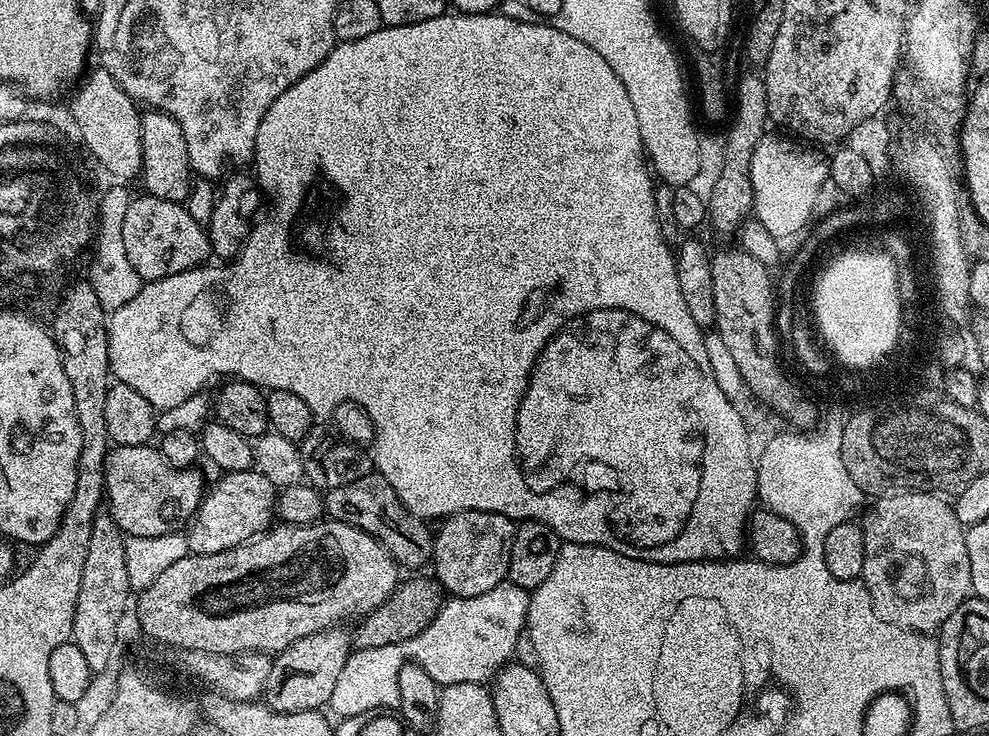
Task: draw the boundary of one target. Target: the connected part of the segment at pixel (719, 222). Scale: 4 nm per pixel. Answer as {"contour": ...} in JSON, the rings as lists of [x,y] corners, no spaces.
{"contour":[[[763,75],[744,76],[734,92],[734,115],[731,117],[732,129],[728,132],[728,141],[724,144],[724,157],[721,158],[720,173],[712,184],[712,193],[706,196],[706,220],[716,232],[735,233],[740,225],[753,215],[752,179],[750,178],[750,162],[754,158],[754,150],[758,142],[763,140],[769,127],[768,103],[766,102],[766,86]]]}

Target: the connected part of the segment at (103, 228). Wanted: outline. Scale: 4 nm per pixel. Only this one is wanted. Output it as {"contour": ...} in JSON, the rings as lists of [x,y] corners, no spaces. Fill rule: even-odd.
{"contour":[[[120,182],[109,185],[97,205],[97,227],[90,250],[92,258],[90,268],[86,273],[86,279],[94,290],[94,294],[97,295],[98,302],[101,302],[107,312],[130,302],[144,285],[144,281],[131,265],[130,258],[126,257],[126,248],[123,245],[123,219],[126,218],[126,211],[129,209],[129,202],[132,199],[132,193],[127,188],[129,188],[127,185]]]}

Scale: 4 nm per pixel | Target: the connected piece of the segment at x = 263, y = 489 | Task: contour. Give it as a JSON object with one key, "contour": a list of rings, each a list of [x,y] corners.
{"contour":[[[246,469],[241,472],[225,472],[220,478],[213,484],[211,481],[204,497],[200,499],[198,510],[187,525],[189,553],[198,556],[218,554],[222,550],[244,544],[261,532],[267,532],[277,515],[278,490],[270,482],[270,478],[266,478],[266,474]]]}

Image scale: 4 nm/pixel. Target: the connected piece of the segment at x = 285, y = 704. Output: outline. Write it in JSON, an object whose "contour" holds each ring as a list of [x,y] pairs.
{"contour":[[[344,626],[298,638],[298,642],[275,653],[262,693],[263,703],[276,712],[314,712],[323,709],[331,701],[338,674],[342,674],[342,666],[346,666],[353,651],[349,629]]]}

